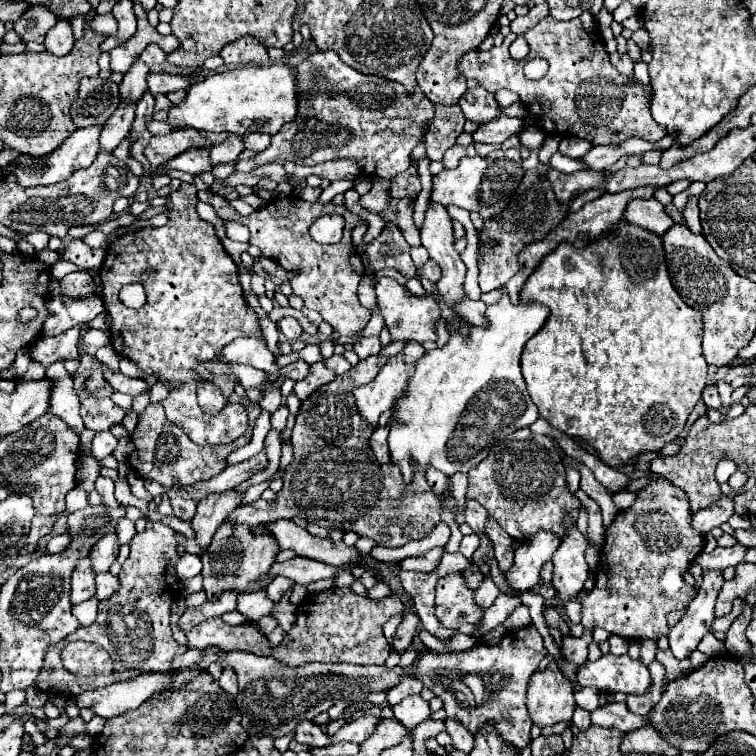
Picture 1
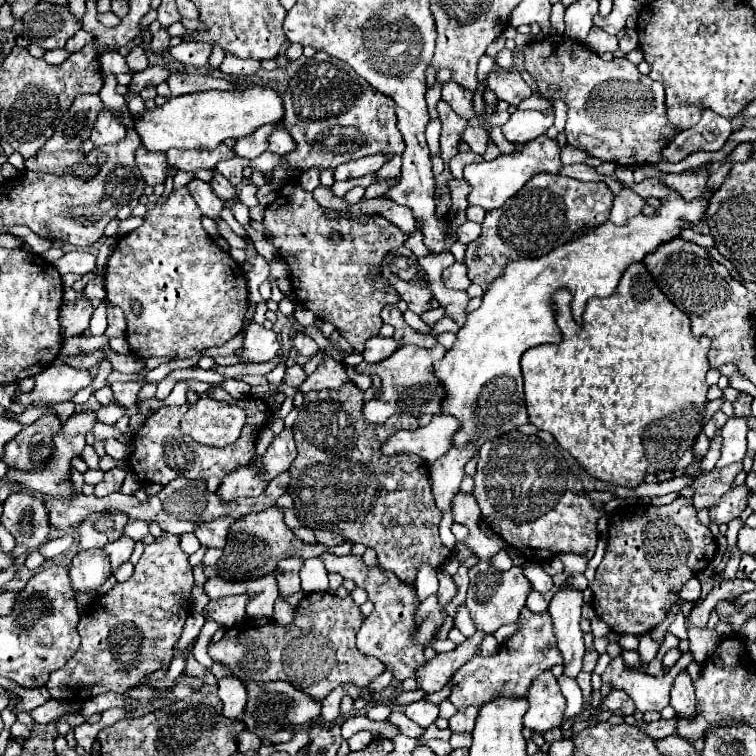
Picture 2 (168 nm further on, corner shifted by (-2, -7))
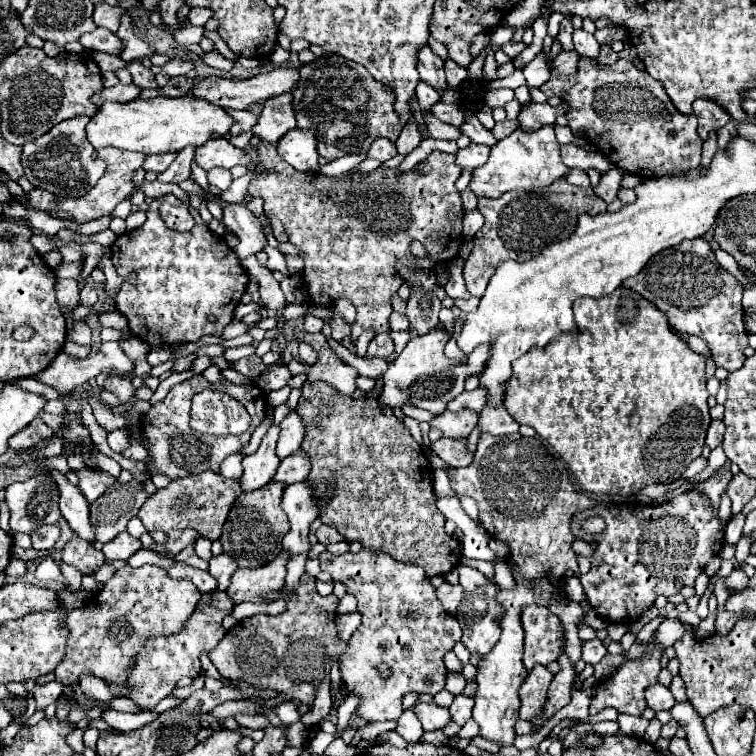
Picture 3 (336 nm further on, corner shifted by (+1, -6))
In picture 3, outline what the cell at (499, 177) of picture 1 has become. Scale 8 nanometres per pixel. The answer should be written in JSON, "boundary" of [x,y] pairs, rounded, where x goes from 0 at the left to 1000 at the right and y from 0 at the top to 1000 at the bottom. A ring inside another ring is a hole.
{"boundary":[[[716,167],[708,175],[692,175],[684,169],[676,180],[657,188],[657,193],[649,196],[644,217],[631,222],[626,228],[620,249],[631,262],[657,262],[676,251],[708,251],[718,246],[729,246],[734,238],[747,235],[753,230],[753,222],[742,212],[742,190],[734,183],[731,167]]]}

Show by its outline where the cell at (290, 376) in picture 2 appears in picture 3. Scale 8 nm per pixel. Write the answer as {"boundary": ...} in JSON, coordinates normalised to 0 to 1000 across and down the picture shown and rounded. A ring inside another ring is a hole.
{"boundary":[[[366,484],[361,489],[353,489],[345,500],[343,500],[343,511],[351,516],[351,519],[358,519],[358,516],[369,516],[374,513],[385,500],[385,492],[380,484]]]}

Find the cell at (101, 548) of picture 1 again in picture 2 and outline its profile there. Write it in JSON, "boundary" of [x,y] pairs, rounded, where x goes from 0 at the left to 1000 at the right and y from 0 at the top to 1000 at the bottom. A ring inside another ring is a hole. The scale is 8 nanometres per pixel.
{"boundary":[[[164,708],[138,724],[138,729],[143,731],[146,745],[148,745],[148,758],[151,758],[161,745],[167,745],[167,742],[172,739],[175,726],[177,726],[177,716],[169,713],[169,710],[164,710]]]}

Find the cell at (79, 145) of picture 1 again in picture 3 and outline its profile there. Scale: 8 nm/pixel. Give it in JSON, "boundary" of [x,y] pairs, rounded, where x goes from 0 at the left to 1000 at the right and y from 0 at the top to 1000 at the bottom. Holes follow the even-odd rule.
{"boundary":[[[152,111],[147,116],[136,116],[134,122],[128,122],[123,127],[123,135],[128,140],[134,140],[134,135],[139,132],[149,132],[149,135],[171,135],[171,132],[179,132],[184,127],[187,116],[179,114],[179,111]]]}

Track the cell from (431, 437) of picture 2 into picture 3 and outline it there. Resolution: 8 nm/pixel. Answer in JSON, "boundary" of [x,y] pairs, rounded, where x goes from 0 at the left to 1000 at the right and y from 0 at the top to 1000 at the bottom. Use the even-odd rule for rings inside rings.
{"boundary":[[[610,540],[607,545],[586,545],[567,561],[573,566],[581,566],[586,571],[586,577],[615,579],[623,574],[623,569],[631,563],[631,558],[634,558],[634,545]]]}

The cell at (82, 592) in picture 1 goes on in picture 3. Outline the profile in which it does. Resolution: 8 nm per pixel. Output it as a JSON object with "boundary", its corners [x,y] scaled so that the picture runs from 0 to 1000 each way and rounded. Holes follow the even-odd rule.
{"boundary":[[[97,709],[86,720],[81,738],[86,746],[99,749],[107,759],[118,759],[131,749],[136,749],[139,743],[139,735],[134,733],[131,725],[126,725],[120,717],[112,717],[110,712],[102,712],[102,709]]]}

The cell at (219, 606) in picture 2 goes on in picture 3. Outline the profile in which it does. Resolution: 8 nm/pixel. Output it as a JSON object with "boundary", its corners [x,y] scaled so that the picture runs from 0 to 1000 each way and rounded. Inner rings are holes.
{"boundary":[[[372,728],[372,733],[343,751],[316,751],[308,757],[306,770],[303,770],[303,788],[316,796],[340,796],[343,788],[372,780],[377,772],[377,746],[382,743],[382,730]]]}

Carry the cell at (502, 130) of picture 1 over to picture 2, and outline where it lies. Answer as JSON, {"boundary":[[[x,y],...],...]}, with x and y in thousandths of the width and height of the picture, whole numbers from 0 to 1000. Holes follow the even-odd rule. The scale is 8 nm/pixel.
{"boundary":[[[685,144],[680,152],[675,152],[672,163],[664,168],[664,176],[675,189],[685,192],[685,189],[698,189],[709,184],[730,163],[733,163],[733,149],[720,152],[714,147],[688,147]]]}

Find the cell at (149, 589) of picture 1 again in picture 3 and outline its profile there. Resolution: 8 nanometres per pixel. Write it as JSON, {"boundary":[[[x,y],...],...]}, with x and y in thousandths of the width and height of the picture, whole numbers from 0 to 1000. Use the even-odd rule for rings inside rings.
{"boundary":[[[163,749],[149,759],[149,765],[139,770],[134,783],[128,783],[120,794],[89,815],[91,847],[86,870],[73,884],[73,899],[83,907],[94,907],[102,905],[107,892],[123,892],[142,902],[165,902],[176,881],[176,868],[187,860],[187,854],[200,841],[237,836],[247,817],[255,812],[263,794],[266,786],[253,770],[234,770],[224,765],[210,749]],[[126,852],[136,852],[136,857]],[[104,876],[112,876],[118,889],[104,889]]]}

